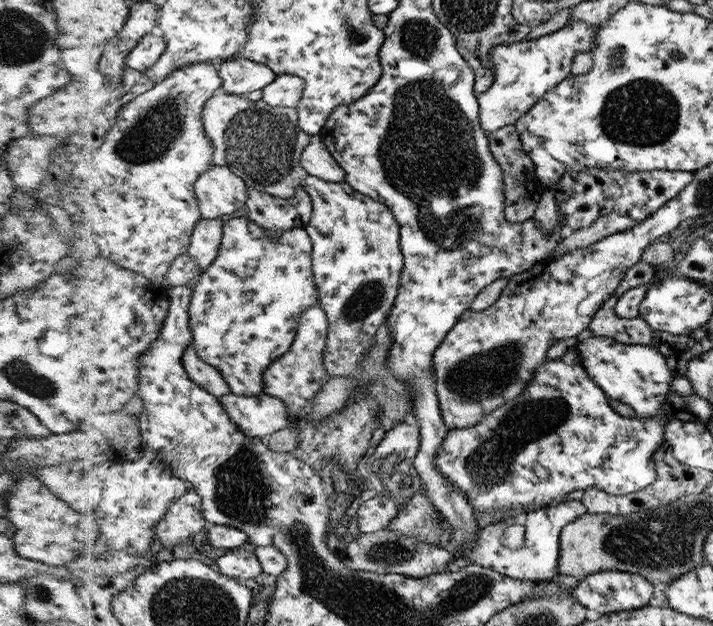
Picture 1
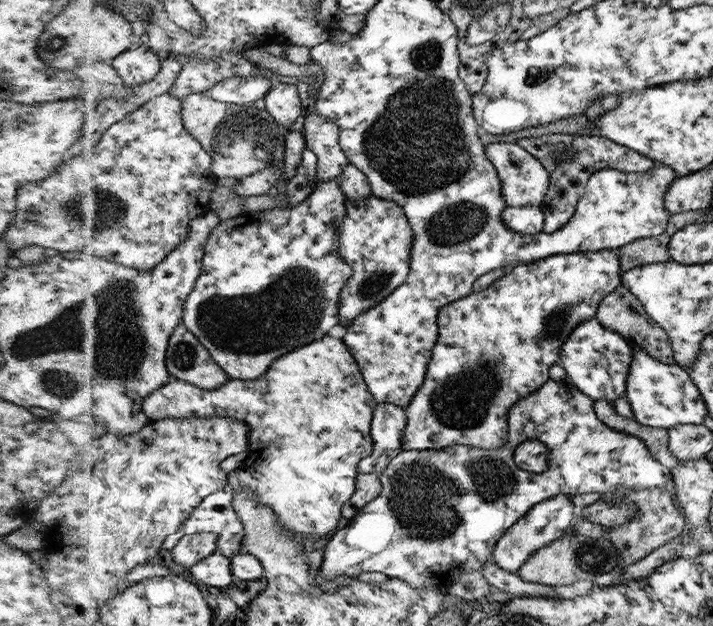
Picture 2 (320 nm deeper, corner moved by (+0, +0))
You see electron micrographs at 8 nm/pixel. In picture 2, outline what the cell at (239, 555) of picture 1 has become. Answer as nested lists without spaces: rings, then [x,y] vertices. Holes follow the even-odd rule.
[[[221,552],[205,558],[202,562],[190,568],[192,578],[196,583],[211,584],[225,587],[231,585],[237,578],[233,571],[233,562],[230,556]]]

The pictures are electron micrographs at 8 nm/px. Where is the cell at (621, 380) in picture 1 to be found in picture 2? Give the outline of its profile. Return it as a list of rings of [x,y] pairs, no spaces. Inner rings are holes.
[[[597,316],[583,320],[574,330],[572,330],[568,340],[561,348],[561,355],[558,363],[565,368],[568,380],[576,385],[580,392],[587,393],[593,401],[609,400],[613,402],[616,398],[625,396],[627,390],[627,380],[630,376],[630,368],[634,362],[634,347],[621,333],[607,329]]]

